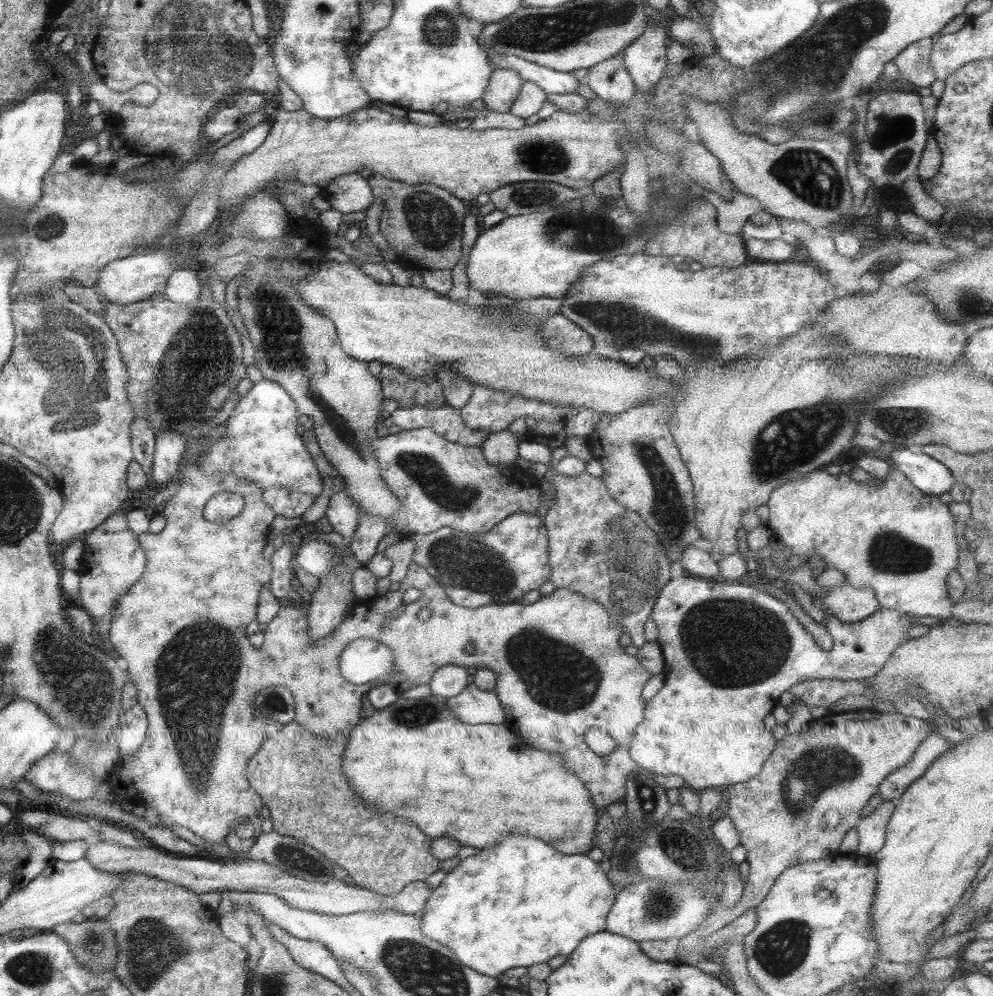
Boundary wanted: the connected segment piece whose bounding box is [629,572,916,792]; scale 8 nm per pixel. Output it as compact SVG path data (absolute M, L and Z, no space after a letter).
M677 572L658 593L653 609L651 610L652 614L650 614L650 619L654 620L656 627L658 627L658 640L656 643L660 646L662 655L664 656L663 673L664 679L666 680L664 680L664 686L660 688L658 694L651 700L646 701L642 722L635 728L633 740L630 743L629 754L637 767L640 770L644 769L650 772L650 774L682 777L683 787L695 790L696 792L701 792L703 789L708 788L723 790L729 786L746 782L749 778L756 777L761 772L764 762L772 754L778 742L773 732L768 730L764 725L764 718L768 714L771 714L774 707L779 704L779 699L784 692L789 691L792 686L796 686L800 682L815 679L864 681L876 676L880 672L880 669L888 663L888 659L892 657L894 650L897 650L901 643L909 640L907 633L912 626L916 625L916 618L910 617L910 615L900 615L897 610L884 608L880 608L875 614L868 616L868 618L862 621L847 624L832 616L820 598L814 598L812 600L813 604L814 600L820 602L820 609L827 616L826 629L834 641L834 647L829 652L825 652L822 648L818 647L812 635L790 613L786 603L780 601L780 599L776 599L776 597L766 593L766 591L758 589L757 586L752 584L744 585L739 582L710 581L698 577L684 576Z

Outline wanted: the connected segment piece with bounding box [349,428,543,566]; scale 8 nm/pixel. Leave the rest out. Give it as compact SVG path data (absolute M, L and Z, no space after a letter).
M416 428L390 434L371 442L381 477L400 499L401 509L393 522L368 516L359 508L360 520L349 548L355 559L366 566L376 554L380 540L396 527L413 538L447 526L468 534L492 530L507 516L527 512L538 514L543 486L518 463L499 469L485 458L481 447L464 446L442 438L430 428Z

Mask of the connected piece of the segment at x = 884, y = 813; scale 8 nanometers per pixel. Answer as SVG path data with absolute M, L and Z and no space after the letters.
M898 801L883 802L868 816L861 818L855 826L859 836L857 857L873 857L885 843L886 827Z

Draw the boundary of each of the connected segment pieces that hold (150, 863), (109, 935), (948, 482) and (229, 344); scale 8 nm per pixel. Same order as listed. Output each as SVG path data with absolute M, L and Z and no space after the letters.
M98 842L90 847L85 854L85 859L94 865L100 872L123 873L124 870L136 871L148 874L149 877L183 886L186 890L196 895L205 892L243 891L257 892L258 894L274 894L288 906L298 910L309 910L318 914L330 914L332 916L344 916L356 912L374 912L375 910L393 910L402 914L418 914L426 907L432 888L425 881L408 883L398 894L394 896L378 896L371 890L359 887L356 884L348 885L344 881L333 878L328 882L314 882L292 876L288 872L280 870L273 864L263 860L242 861L232 860L231 863L218 863L210 859L174 856L158 848L120 848L106 842Z
M84 920L82 924L64 922L60 926L52 928L54 934L60 935L69 944L72 954L79 960L79 963L86 965L90 970L96 972L112 971L112 962L116 960L116 940L112 929L102 920Z
M898 449L890 453L893 467L911 480L911 483L924 494L939 497L949 492L955 481L950 469L942 462L924 453L914 453L909 449Z
M209 272L202 273L202 278L203 289L194 304L176 305L163 293L156 292L149 299L134 304L120 306L105 301L103 306L102 318L116 337L129 374L127 393L134 416L148 416L148 422L156 433L173 430L188 438L202 420L209 420L222 409L226 398L237 390L240 379L246 376L241 335L230 321L229 312L212 299Z

